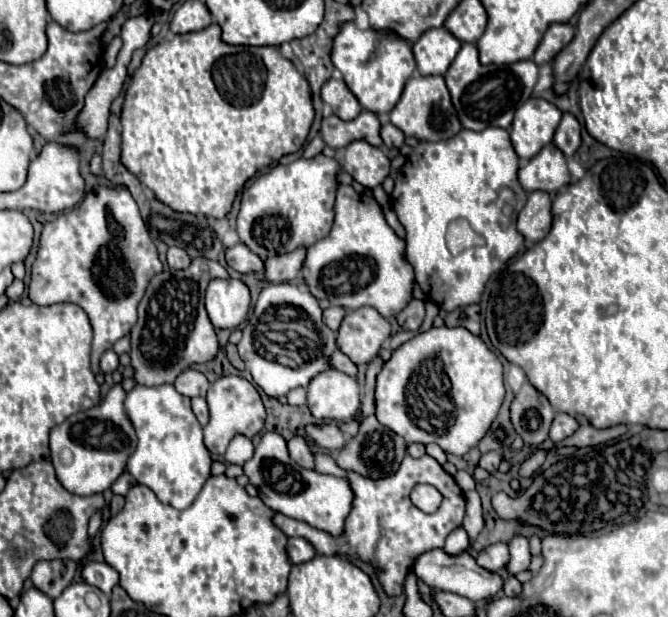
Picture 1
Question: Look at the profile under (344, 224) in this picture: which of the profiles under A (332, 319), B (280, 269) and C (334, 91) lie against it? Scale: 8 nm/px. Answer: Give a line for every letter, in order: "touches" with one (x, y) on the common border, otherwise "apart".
A: touches (339, 306)
B: touches (302, 263)
C: apart

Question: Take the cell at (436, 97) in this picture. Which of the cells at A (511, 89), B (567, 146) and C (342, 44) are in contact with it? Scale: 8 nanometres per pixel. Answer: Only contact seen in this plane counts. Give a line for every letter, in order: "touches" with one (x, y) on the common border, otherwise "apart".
A: touches (452, 102)
B: apart
C: touches (400, 94)

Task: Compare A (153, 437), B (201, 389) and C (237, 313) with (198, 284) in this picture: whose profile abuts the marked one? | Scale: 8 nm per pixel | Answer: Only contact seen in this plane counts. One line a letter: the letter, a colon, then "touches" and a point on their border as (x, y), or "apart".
A: touches (155, 386)
B: touches (182, 373)
C: touches (205, 295)

